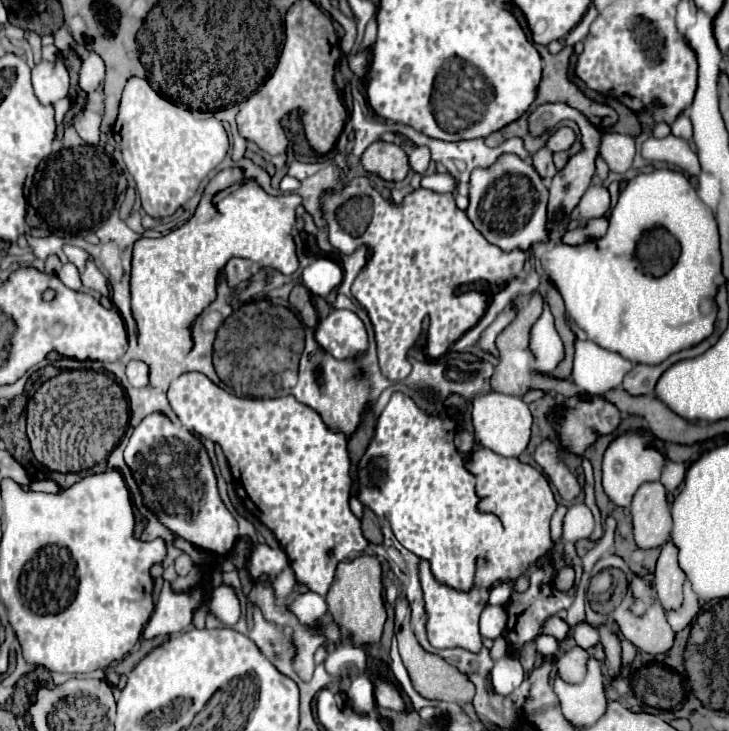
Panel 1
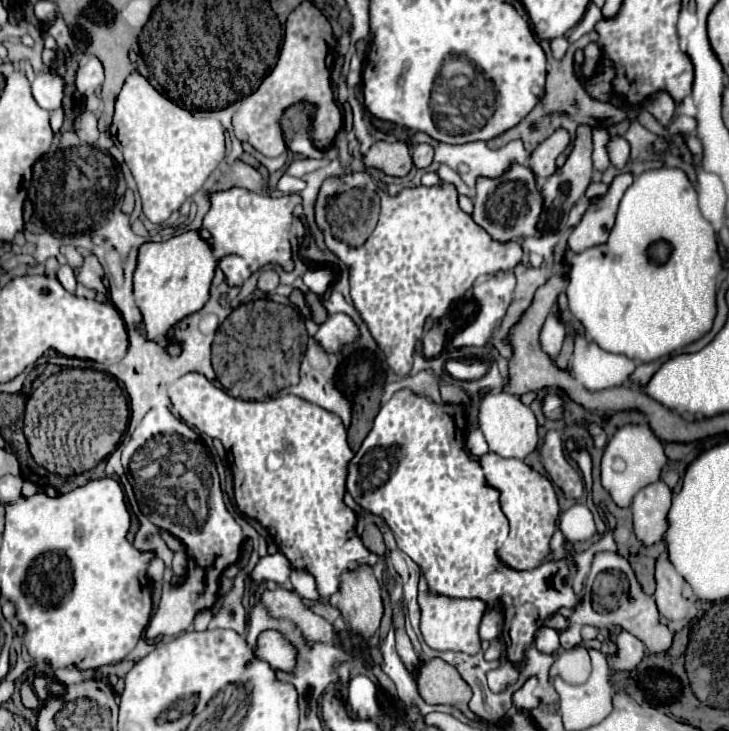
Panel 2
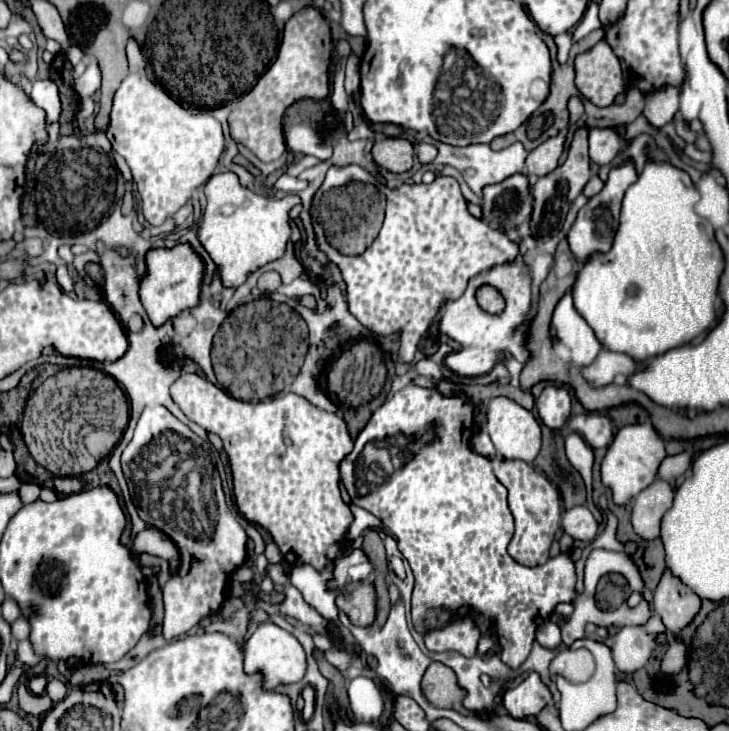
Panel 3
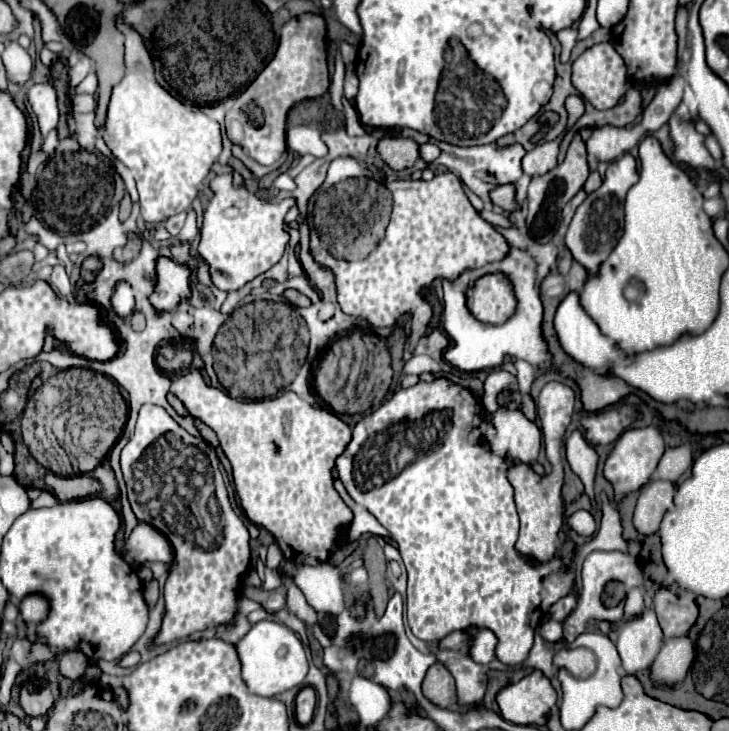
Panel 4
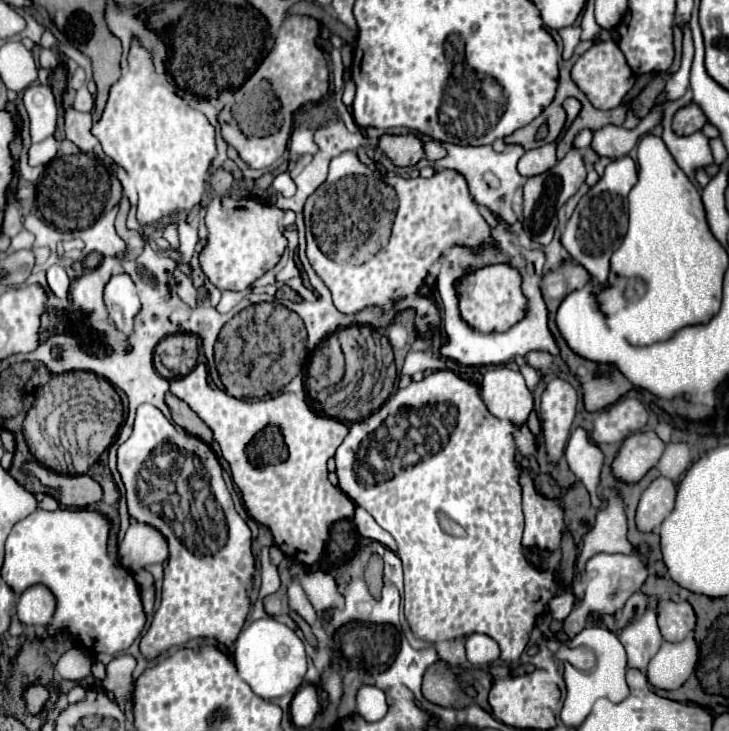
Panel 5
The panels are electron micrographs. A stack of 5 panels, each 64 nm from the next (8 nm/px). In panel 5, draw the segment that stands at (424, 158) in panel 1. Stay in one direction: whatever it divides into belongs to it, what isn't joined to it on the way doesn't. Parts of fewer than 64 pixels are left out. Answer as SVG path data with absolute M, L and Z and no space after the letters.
M438 140L426 142L426 144L424 144L424 152L426 152L426 158L428 158L430 162L436 162L436 160L440 160L440 158L446 156L446 150L444 150L442 142L438 142Z

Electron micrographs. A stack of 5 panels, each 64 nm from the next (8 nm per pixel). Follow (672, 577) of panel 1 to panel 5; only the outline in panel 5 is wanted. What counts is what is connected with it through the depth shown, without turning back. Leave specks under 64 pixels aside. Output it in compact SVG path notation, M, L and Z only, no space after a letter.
M660 600L656 612L658 612L658 626L666 642L682 642L688 636L688 632L694 630L696 616L688 602Z

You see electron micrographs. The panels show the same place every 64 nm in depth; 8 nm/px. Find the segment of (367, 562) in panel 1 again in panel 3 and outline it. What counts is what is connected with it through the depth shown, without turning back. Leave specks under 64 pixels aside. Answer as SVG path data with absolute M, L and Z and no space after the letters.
M362 584L348 596L340 594L336 604L338 604L338 608L342 612L348 614L348 618L356 626L368 626L368 624L374 622L376 594L374 594L374 586L372 584Z

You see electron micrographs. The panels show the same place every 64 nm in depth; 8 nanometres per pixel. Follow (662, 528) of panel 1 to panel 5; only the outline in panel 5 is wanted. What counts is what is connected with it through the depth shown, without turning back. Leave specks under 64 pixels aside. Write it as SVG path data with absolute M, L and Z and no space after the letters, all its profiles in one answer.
M658 476L642 494L638 510L636 510L636 526L642 532L656 530L668 512L674 508L674 496L676 496L676 484L666 478Z

